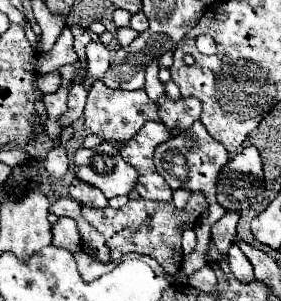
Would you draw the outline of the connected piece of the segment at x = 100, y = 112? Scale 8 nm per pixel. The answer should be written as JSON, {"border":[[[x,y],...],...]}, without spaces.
{"border":[[[95,81],[89,89],[89,95],[87,95],[87,105],[85,105],[85,125],[83,129],[87,133],[93,133],[93,135],[99,135],[103,137],[105,141],[111,141],[111,143],[127,143],[131,141],[137,131],[147,123],[147,121],[161,121],[159,119],[159,107],[157,103],[153,103],[145,89],[141,91],[121,91],[121,89],[109,89],[105,87],[101,81]]]}

